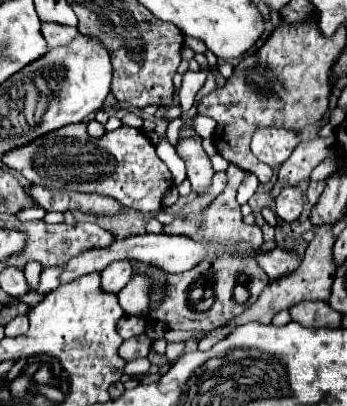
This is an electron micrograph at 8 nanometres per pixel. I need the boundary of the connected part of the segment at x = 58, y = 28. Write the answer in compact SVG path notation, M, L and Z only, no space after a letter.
M42 24L42 36L48 42L48 48L60 48L72 42L76 34L76 28L72 26L62 26L62 24Z

